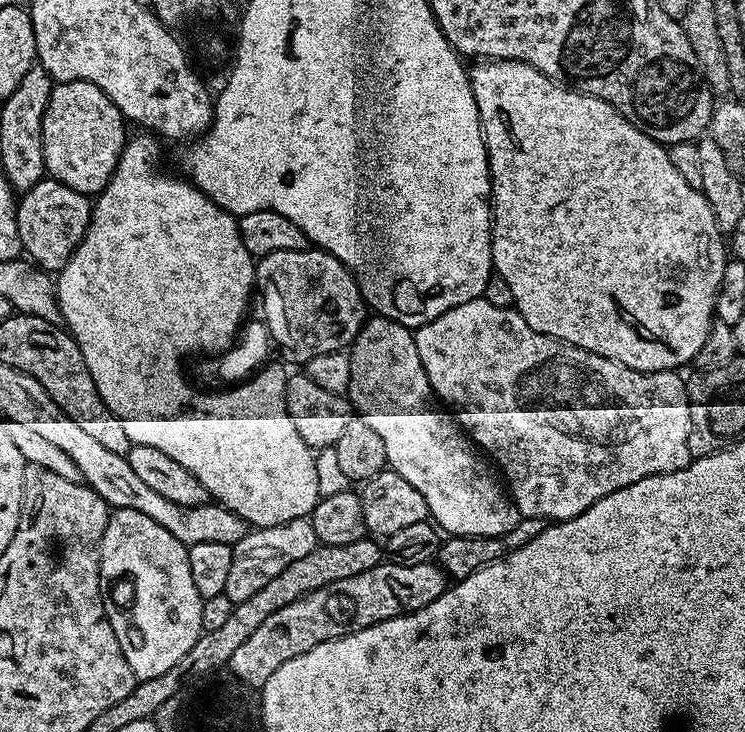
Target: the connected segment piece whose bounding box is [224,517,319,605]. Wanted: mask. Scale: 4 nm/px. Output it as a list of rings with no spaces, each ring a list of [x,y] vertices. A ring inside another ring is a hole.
[[[307,517],[279,524],[278,527],[250,530],[232,547],[232,560],[229,576],[226,577],[224,596],[230,598],[233,605],[248,601],[266,586],[271,578],[276,578],[290,562],[310,554],[318,543],[312,523]]]

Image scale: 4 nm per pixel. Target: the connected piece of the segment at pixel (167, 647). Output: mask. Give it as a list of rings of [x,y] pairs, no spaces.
[[[115,509],[109,515],[102,545],[102,580],[105,585],[121,580],[128,587],[132,601],[128,604],[128,624],[118,624],[122,654],[130,662],[130,670],[138,678],[166,674],[202,635],[202,606],[198,590],[192,588],[190,566],[186,562],[186,546],[176,540],[174,534],[163,531],[150,518],[138,514],[138,510]]]

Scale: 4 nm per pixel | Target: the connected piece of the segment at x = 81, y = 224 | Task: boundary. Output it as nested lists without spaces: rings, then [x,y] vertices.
[[[45,178],[38,181],[29,192],[25,192],[19,197],[16,205],[16,221],[18,222],[21,249],[45,272],[59,273],[60,269],[66,266],[66,262],[72,259],[73,252],[85,243],[85,236],[92,218],[92,205],[93,201],[85,193],[66,186],[60,180]]]

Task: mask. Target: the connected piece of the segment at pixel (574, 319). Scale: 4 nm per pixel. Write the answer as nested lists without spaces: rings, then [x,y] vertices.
[[[497,60],[473,64],[476,65],[471,65],[470,79],[478,102],[484,144],[488,148],[488,173],[492,175],[492,266],[495,275],[506,278],[514,294],[516,311],[530,327],[542,334],[639,372],[671,372],[683,369],[683,364],[691,365],[712,329],[718,282],[722,282],[726,263],[726,240],[714,222],[714,214],[703,192],[690,186],[686,178],[674,170],[665,145],[638,130],[604,100],[551,80],[526,62]]]

